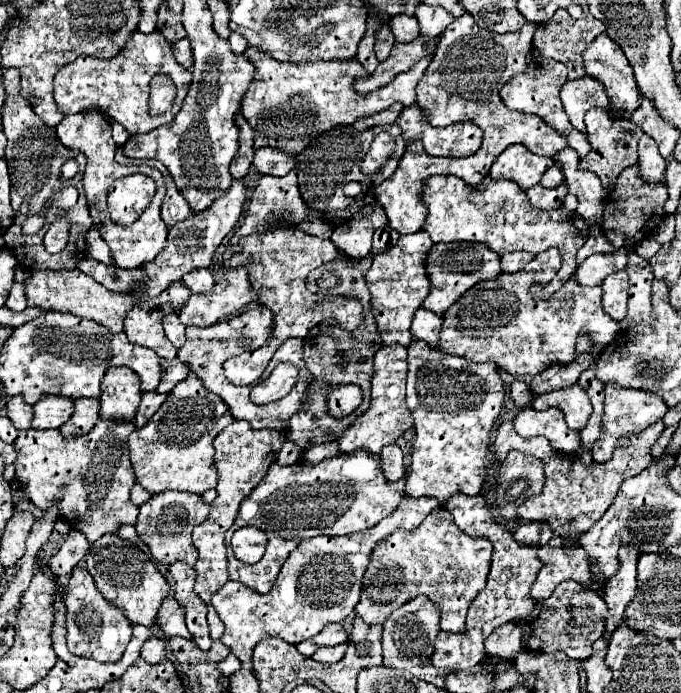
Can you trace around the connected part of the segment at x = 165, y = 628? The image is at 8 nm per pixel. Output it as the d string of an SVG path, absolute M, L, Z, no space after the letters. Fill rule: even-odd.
M167 597L163 601L155 623L167 639L171 639L171 637L191 639L191 633L187 631L187 625L185 625L185 611L173 597Z

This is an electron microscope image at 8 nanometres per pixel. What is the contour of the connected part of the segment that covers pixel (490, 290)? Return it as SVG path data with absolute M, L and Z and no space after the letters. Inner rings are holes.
M549 247L547 251L537 253L525 269L517 273L499 273L493 279L487 279L483 283L473 285L461 299L457 299L443 315L443 327L439 333L439 345L437 349L467 357L471 361L493 361L507 373L519 377L519 375L537 375L543 369L547 369L553 363L571 363L575 359L575 345L581 335L581 331L587 331L587 337L591 343L607 345L613 341L613 337L619 333L619 323L613 321L605 311L601 303L601 287L581 287L575 279L575 275L563 285L549 301L537 301L529 297L529 285L539 281L547 283L553 279L555 271L561 267L561 255L555 247Z

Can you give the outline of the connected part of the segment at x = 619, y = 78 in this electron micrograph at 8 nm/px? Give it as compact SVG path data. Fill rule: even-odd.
M601 33L583 51L583 61L587 75L593 75L605 85L613 107L623 109L625 117L631 117L639 103L639 87L619 45Z

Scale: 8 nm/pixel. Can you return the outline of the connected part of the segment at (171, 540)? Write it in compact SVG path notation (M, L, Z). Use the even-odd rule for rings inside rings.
M165 491L153 495L145 505L139 507L137 517L137 533L141 535L141 541L151 549L153 557L159 563L173 563L173 561L185 561L187 565L195 565L197 561L197 549L191 541L191 531L195 525L203 523L203 519L209 515L211 505L205 503L195 493L181 493L181 491Z

